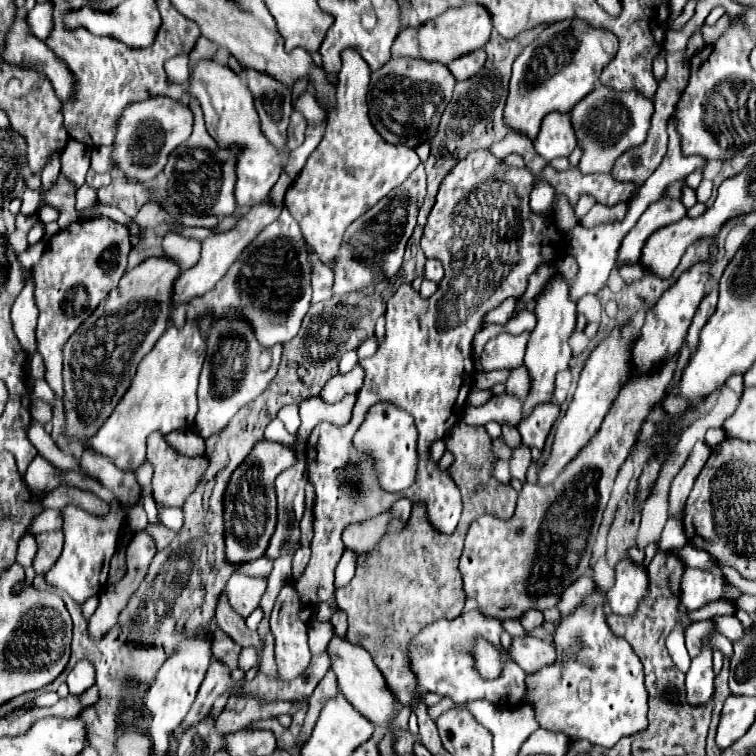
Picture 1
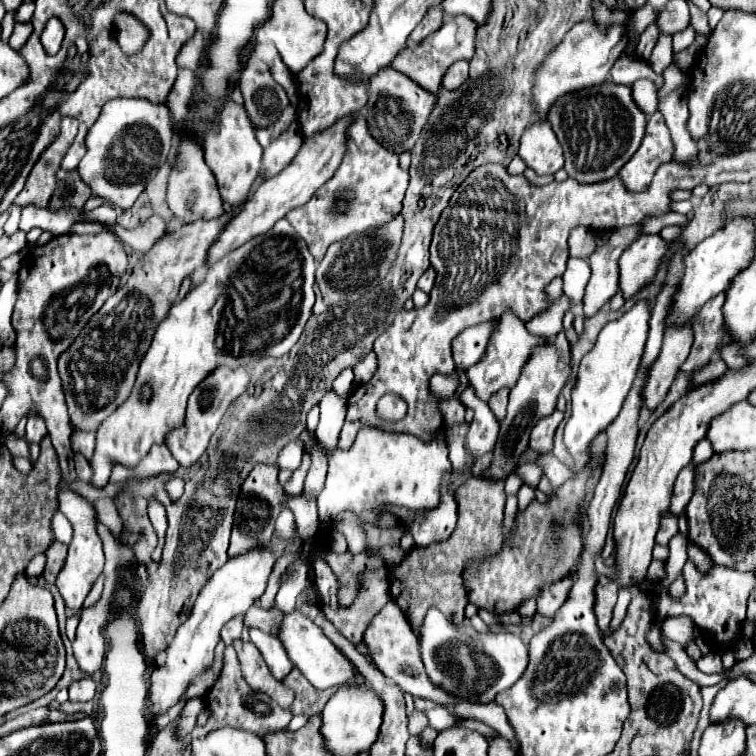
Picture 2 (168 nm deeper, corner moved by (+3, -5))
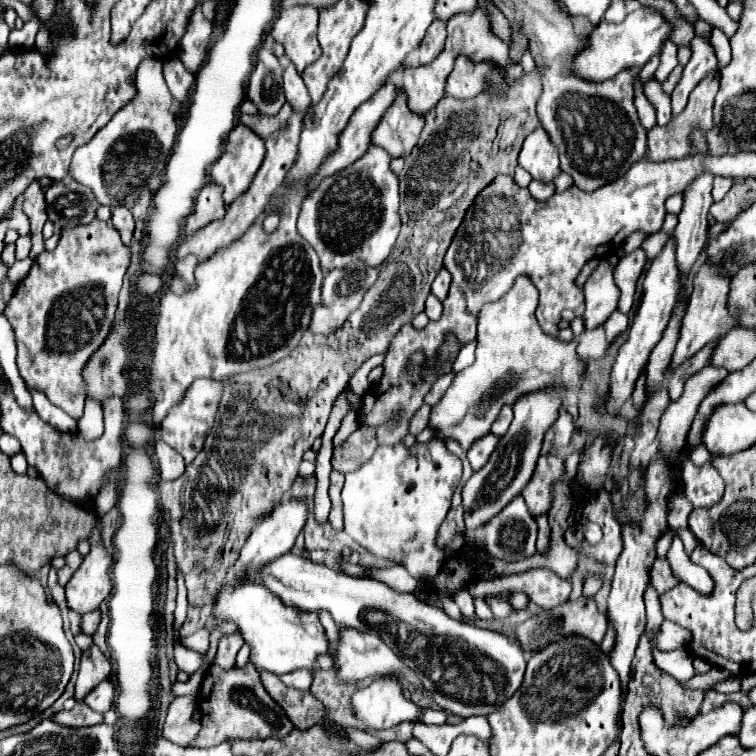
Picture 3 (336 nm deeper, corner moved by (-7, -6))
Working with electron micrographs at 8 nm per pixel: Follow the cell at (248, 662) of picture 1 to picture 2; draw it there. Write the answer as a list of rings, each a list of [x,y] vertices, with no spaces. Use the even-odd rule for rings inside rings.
[[[226,647],[224,649],[224,667],[216,679],[216,683],[212,685],[212,689],[206,693],[206,705],[210,709],[210,717],[206,721],[206,725],[202,727],[196,727],[190,737],[196,739],[196,737],[206,737],[210,731],[214,729],[220,729],[220,727],[232,727],[232,729],[242,729],[242,731],[248,731],[248,733],[254,733],[258,737],[264,737],[266,733],[274,733],[274,731],[284,731],[292,719],[292,713],[278,707],[278,705],[272,705],[272,703],[266,703],[260,699],[260,693],[258,691],[252,691],[250,685],[244,681],[242,673],[240,673],[240,661],[236,657],[236,651],[234,647]]]

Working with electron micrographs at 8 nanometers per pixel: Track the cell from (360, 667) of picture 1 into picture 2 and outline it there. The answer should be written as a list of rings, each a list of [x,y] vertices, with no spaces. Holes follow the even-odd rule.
[[[300,611],[294,613],[286,613],[278,625],[278,633],[276,633],[278,641],[282,643],[282,647],[288,653],[288,659],[292,661],[292,665],[296,669],[302,671],[302,675],[318,689],[330,689],[336,685],[348,685],[354,681],[360,681],[362,677],[354,671],[352,663],[338,651],[334,649],[334,645],[330,643],[330,639],[322,633],[322,629],[318,629],[308,617],[304,617]]]

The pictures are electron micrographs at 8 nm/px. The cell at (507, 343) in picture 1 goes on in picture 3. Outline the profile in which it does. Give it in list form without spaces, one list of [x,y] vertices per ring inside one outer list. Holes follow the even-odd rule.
[[[518,278],[514,282],[512,290],[508,294],[504,294],[504,298],[500,298],[498,302],[492,302],[480,310],[478,338],[476,338],[478,340],[476,362],[470,368],[456,374],[452,386],[448,388],[448,392],[444,394],[440,404],[436,404],[432,408],[432,414],[430,414],[430,424],[440,430],[442,438],[454,438],[460,442],[460,446],[464,450],[468,450],[468,446],[476,438],[490,432],[490,426],[498,418],[498,412],[504,404],[514,404],[522,394],[552,388],[552,386],[554,388],[580,386],[582,374],[584,374],[584,362],[580,362],[576,356],[576,340],[562,342],[554,336],[544,334],[534,316],[536,304],[538,304],[538,290],[528,282],[528,278]]]

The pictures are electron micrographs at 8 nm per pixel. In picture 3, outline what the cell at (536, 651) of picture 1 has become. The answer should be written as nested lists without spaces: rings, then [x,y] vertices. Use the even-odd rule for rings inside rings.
[[[284,554],[262,570],[262,584],[268,586],[272,592],[280,594],[280,598],[284,598],[284,602],[292,606],[300,606],[302,610],[312,610],[312,612],[326,610],[342,626],[380,634],[380,638],[384,638],[384,642],[388,642],[388,646],[392,646],[392,650],[396,650],[396,654],[400,654],[408,662],[408,666],[424,684],[424,688],[432,692],[434,702],[442,710],[448,710],[452,714],[488,716],[496,712],[520,688],[524,680],[524,672],[526,672],[524,650],[510,636],[452,620],[444,610],[424,604],[414,594],[396,592],[388,584],[374,580],[370,576],[354,578],[344,570],[332,570],[326,564],[314,564],[302,556]]]

